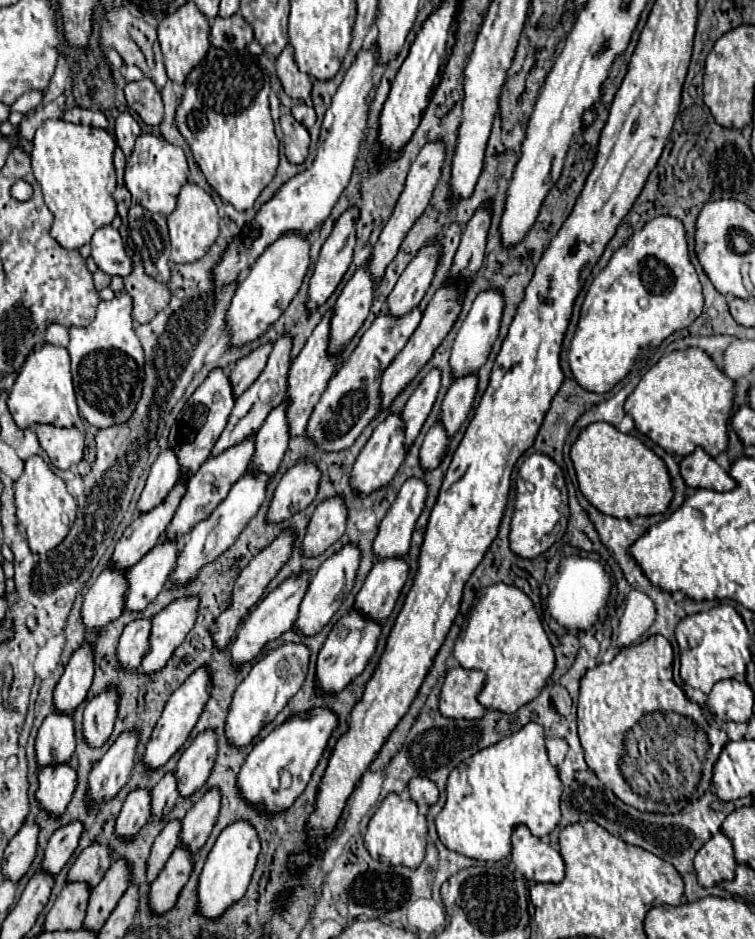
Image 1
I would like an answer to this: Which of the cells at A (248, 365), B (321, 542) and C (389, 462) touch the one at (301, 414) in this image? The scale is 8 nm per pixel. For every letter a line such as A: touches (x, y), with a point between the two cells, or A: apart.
A: apart
B: apart
C: apart

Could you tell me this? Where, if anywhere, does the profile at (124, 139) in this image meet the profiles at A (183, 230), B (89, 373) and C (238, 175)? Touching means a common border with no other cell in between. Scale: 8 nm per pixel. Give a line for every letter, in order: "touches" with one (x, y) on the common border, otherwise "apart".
A: apart
B: apart
C: apart

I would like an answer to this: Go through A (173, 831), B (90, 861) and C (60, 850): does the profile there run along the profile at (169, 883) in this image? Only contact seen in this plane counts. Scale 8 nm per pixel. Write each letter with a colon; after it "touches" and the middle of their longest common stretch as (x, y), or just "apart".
A: touches (164, 864)
B: apart
C: apart

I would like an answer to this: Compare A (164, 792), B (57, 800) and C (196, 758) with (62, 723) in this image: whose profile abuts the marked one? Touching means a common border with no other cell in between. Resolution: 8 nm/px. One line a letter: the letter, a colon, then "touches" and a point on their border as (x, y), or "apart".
A: apart
B: touches (54, 764)
C: apart

